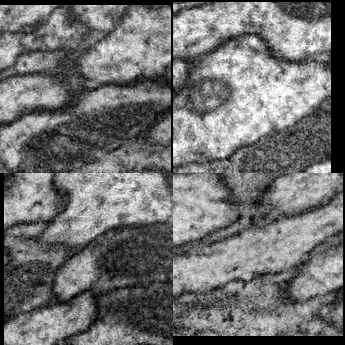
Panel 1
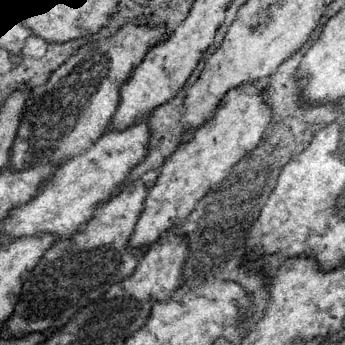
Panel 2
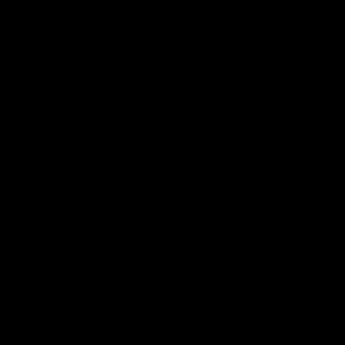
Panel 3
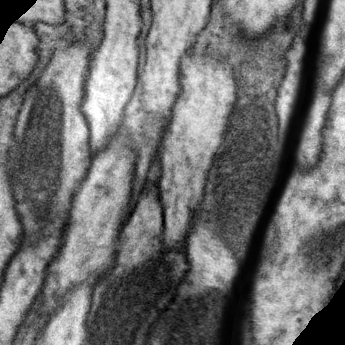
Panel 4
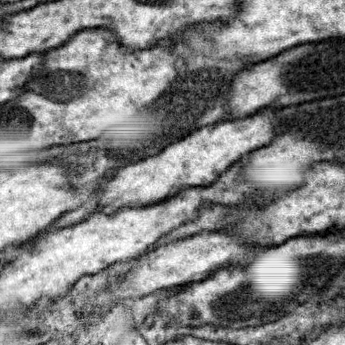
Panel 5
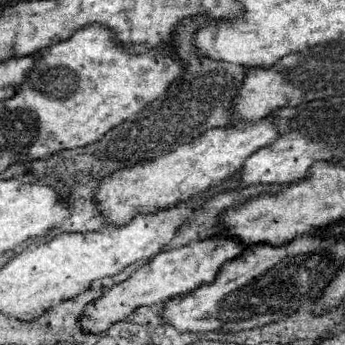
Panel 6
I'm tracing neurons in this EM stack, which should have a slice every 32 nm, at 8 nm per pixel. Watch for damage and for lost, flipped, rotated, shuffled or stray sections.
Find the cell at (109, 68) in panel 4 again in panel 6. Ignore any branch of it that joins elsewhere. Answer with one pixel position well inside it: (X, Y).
(178, 271)

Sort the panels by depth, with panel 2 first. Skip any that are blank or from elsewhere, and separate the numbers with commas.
2, 4, 6, 5, 1

